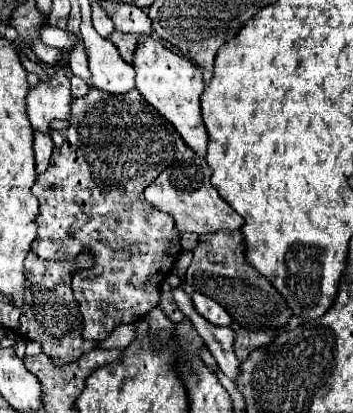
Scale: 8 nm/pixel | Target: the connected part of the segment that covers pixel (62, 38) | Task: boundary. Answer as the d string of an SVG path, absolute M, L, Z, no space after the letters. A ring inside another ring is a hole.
M48 26L44 32L42 32L42 42L44 44L48 44L48 46L54 46L54 48L70 48L70 46L74 46L74 40L72 38L68 38L68 34L64 32L64 30L60 30L60 28L52 28L52 26Z

